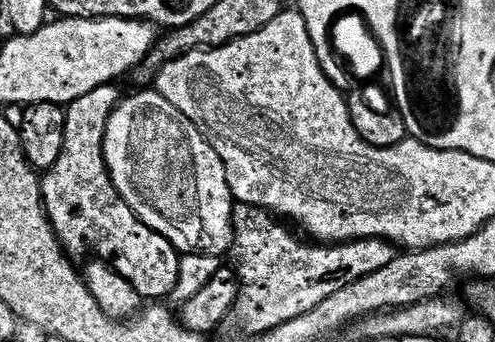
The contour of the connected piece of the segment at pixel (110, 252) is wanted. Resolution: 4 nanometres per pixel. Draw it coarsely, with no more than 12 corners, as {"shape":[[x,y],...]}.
{"shape":[[116,84],[68,103],[44,210],[65,254],[89,250],[141,299],[182,255],[114,188],[104,159]]}

